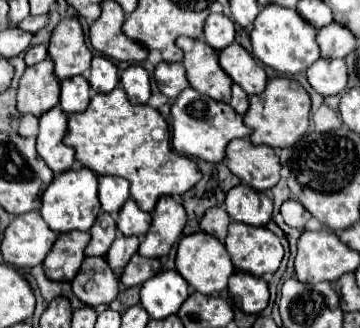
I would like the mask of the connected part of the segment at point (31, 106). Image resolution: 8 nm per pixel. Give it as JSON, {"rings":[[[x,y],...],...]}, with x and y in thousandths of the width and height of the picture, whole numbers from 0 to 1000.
{"rings":[[[131,177],[69,213],[53,244],[47,335],[58,348],[119,354],[164,317],[164,244],[147,220],[147,183]]]}

